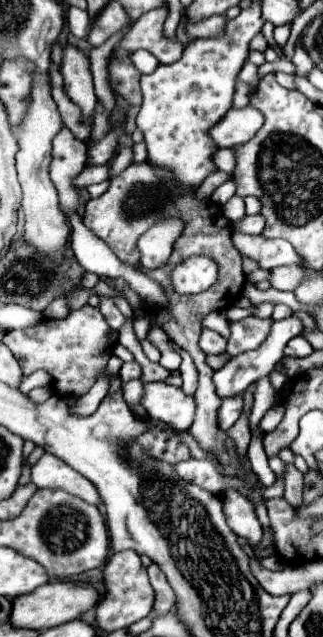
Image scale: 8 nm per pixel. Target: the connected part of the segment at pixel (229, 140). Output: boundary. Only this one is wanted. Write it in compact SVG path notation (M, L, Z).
M246 106L242 110L228 110L226 118L222 118L222 122L210 130L210 138L214 138L214 144L218 148L230 148L248 142L262 124L262 114L252 106Z

